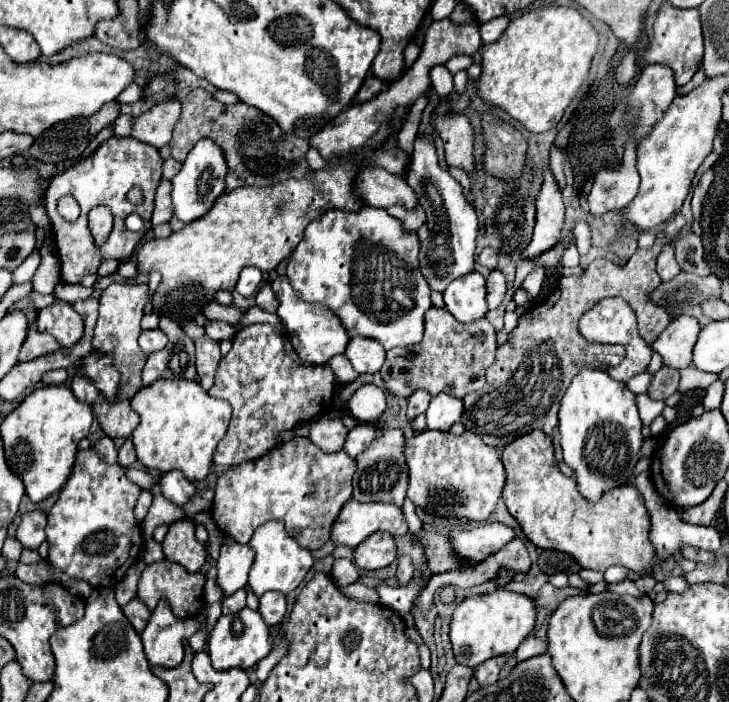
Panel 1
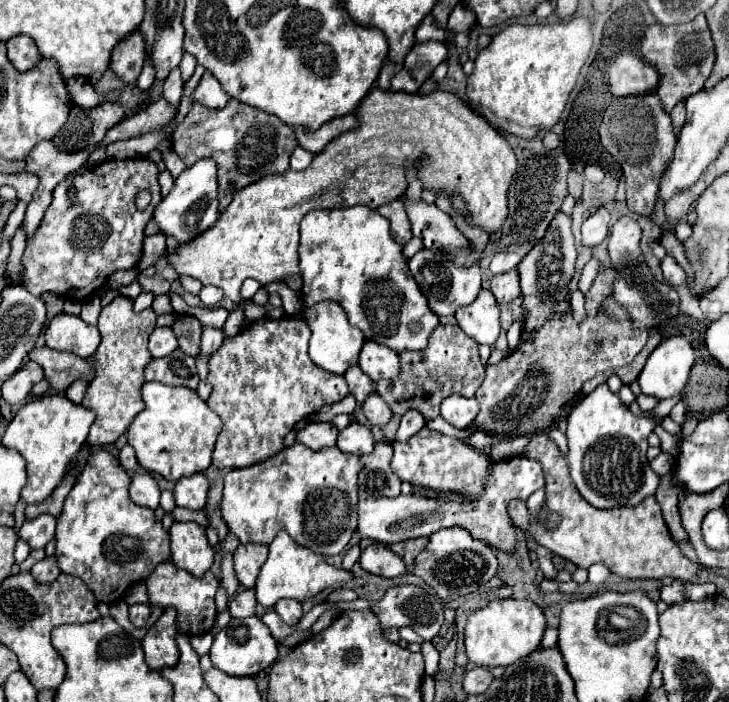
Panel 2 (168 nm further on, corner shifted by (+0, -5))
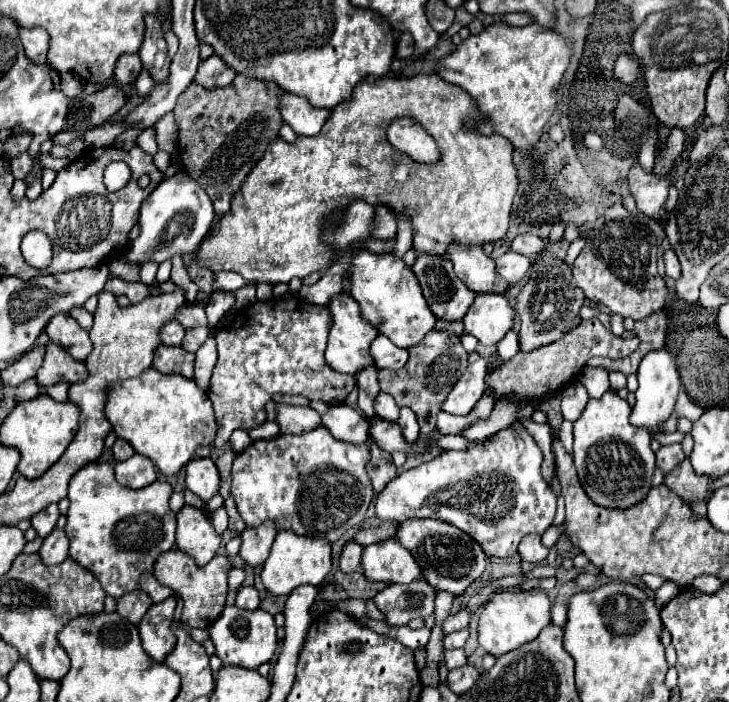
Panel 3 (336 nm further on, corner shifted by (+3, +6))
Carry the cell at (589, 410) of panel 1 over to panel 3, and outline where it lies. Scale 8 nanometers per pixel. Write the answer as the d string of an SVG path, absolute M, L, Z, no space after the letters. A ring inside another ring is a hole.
M606 391L600 399L590 399L582 417L574 421L574 465L578 471L578 479L592 499L592 503L606 509L628 509L640 503L648 491L652 489L652 473L654 473L654 451L650 449L650 435L646 429L630 425L630 405L620 399L614 391Z

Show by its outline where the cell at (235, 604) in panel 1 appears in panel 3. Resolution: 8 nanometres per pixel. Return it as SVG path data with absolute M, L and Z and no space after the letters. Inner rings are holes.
M242 587L238 591L236 605L242 609L258 609L260 607L260 593L254 587Z

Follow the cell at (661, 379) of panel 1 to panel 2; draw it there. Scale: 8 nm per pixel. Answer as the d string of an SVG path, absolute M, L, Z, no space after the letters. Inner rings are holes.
M639 394L639 396L637 396L637 404L639 404L639 408L641 408L643 412L651 412L659 402L661 402L659 398L649 396L649 394Z

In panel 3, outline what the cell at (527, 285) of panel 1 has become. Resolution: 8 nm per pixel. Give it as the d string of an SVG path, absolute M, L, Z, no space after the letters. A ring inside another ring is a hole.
M478 359L470 363L466 373L460 377L460 381L446 397L442 409L450 415L468 415L482 397L482 393L486 391L486 383L484 383L486 371L488 371L486 359Z

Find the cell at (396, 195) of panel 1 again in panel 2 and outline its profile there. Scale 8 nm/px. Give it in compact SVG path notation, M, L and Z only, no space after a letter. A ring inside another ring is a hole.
M407 196L399 198L405 204L413 236L423 238L425 248L449 248L455 252L455 262L465 264L469 260L467 238L455 228L451 216L437 208L437 204L427 204L423 200L409 200Z

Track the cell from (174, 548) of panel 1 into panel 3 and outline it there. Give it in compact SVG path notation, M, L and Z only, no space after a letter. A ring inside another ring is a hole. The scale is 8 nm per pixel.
M184 505L178 511L176 547L192 555L198 565L206 565L220 547L220 535L200 509Z

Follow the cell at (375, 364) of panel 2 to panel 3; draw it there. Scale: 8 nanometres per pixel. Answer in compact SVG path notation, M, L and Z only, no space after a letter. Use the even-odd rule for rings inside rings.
M378 335L374 339L370 353L378 369L402 369L408 361L408 351L392 345L392 341L388 341L388 337L384 335Z

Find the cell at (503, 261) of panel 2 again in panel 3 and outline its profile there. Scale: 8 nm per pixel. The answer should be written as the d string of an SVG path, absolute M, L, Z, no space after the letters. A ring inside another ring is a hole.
M524 233L524 235L518 235L518 237L512 241L510 249L516 251L516 253L522 253L522 255L526 255L526 257L530 257L530 259L534 261L534 259L538 259L538 257L542 255L542 251L546 249L546 241L540 239L540 237L536 237L536 235Z

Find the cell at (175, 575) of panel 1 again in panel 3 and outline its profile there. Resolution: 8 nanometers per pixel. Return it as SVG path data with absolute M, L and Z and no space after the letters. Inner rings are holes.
M170 549L168 553L160 555L160 559L154 565L154 577L160 585L170 587L176 591L182 601L184 609L180 615L180 621L188 625L188 629L208 629L216 617L220 617L224 605L226 605L226 591L228 591L228 571L232 569L232 559L226 555L216 555L208 565L198 567L194 559L178 549Z

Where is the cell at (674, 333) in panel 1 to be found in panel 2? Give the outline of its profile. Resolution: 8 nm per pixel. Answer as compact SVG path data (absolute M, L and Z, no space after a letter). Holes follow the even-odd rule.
M685 336L665 338L649 356L643 372L639 374L639 386L645 394L657 398L669 398L683 390L689 380L689 372L695 364L695 348Z

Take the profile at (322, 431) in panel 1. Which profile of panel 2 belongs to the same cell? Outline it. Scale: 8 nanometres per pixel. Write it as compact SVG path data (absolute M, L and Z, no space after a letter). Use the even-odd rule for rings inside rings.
M309 422L303 430L297 432L297 442L309 446L311 450L333 448L337 436L339 436L339 430L337 430L333 424L325 424L325 422Z

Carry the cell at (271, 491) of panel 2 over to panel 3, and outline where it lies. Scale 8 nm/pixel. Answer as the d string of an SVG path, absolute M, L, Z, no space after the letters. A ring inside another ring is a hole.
M322 425L312 429L312 433L302 435L278 435L268 441L254 441L246 447L232 465L232 495L236 507L246 521L246 527L258 527L264 519L276 523L278 529L294 531L296 535L338 541L344 533L358 527L366 517L372 503L374 491L366 475L366 461L370 461L370 445L354 445L354 461L350 461L352 443L344 443L332 437Z

